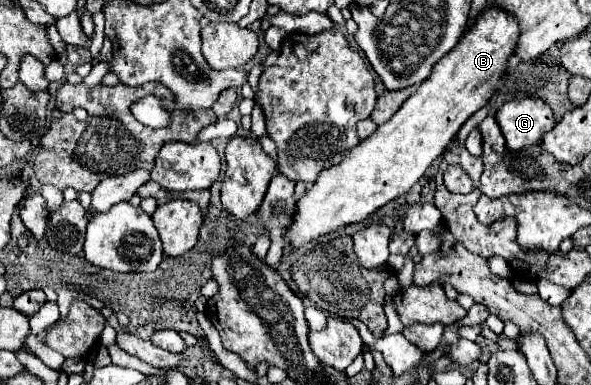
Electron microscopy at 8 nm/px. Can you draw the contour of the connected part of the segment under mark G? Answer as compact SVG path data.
M543 99L507 101L495 115L507 149L519 151L523 147L539 145L543 135L555 127L553 113Z

